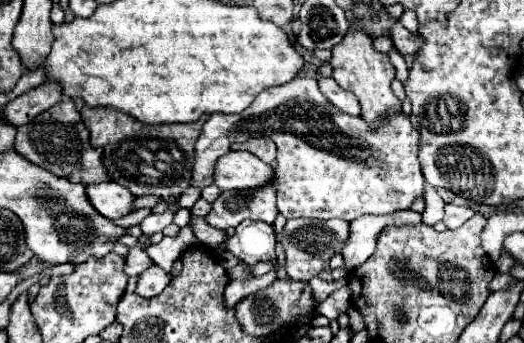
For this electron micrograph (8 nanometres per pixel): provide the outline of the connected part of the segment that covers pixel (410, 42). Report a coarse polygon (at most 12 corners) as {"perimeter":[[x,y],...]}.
{"perimeter":[[400,22],[390,36],[402,56],[416,54],[422,40]]}

